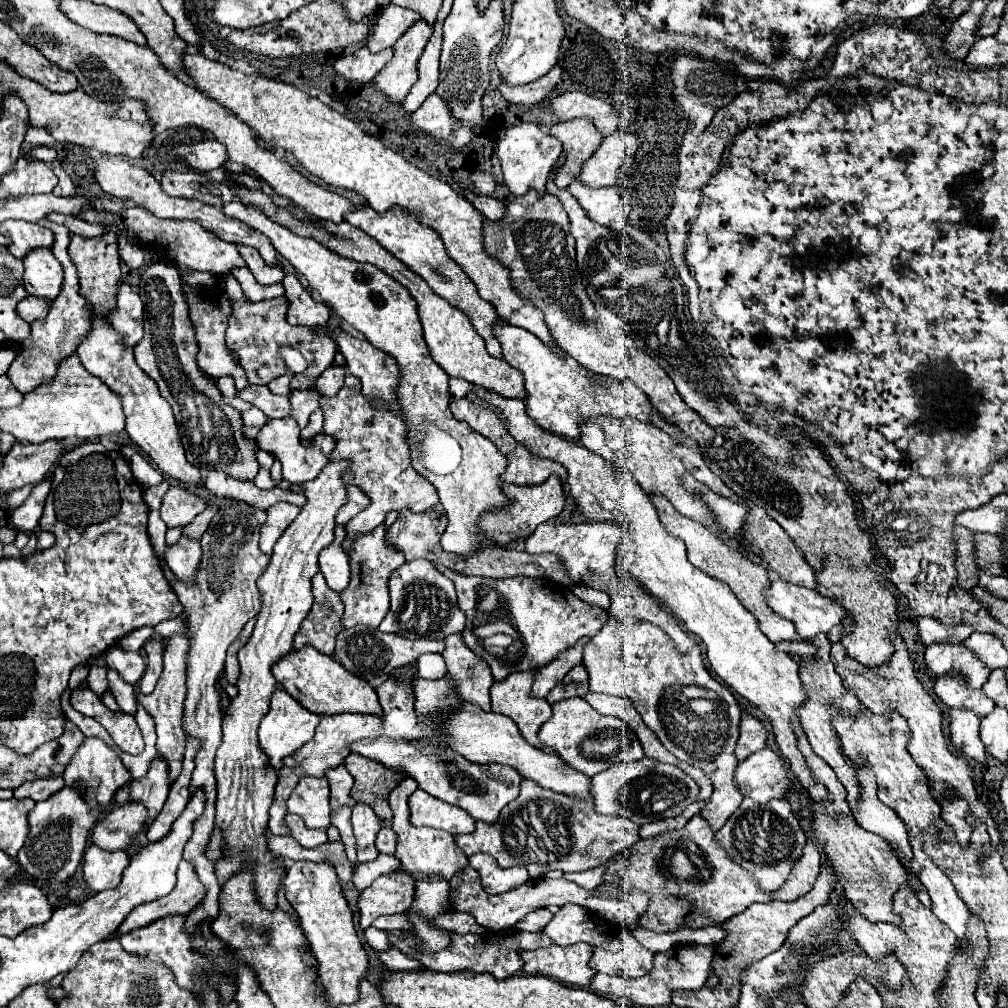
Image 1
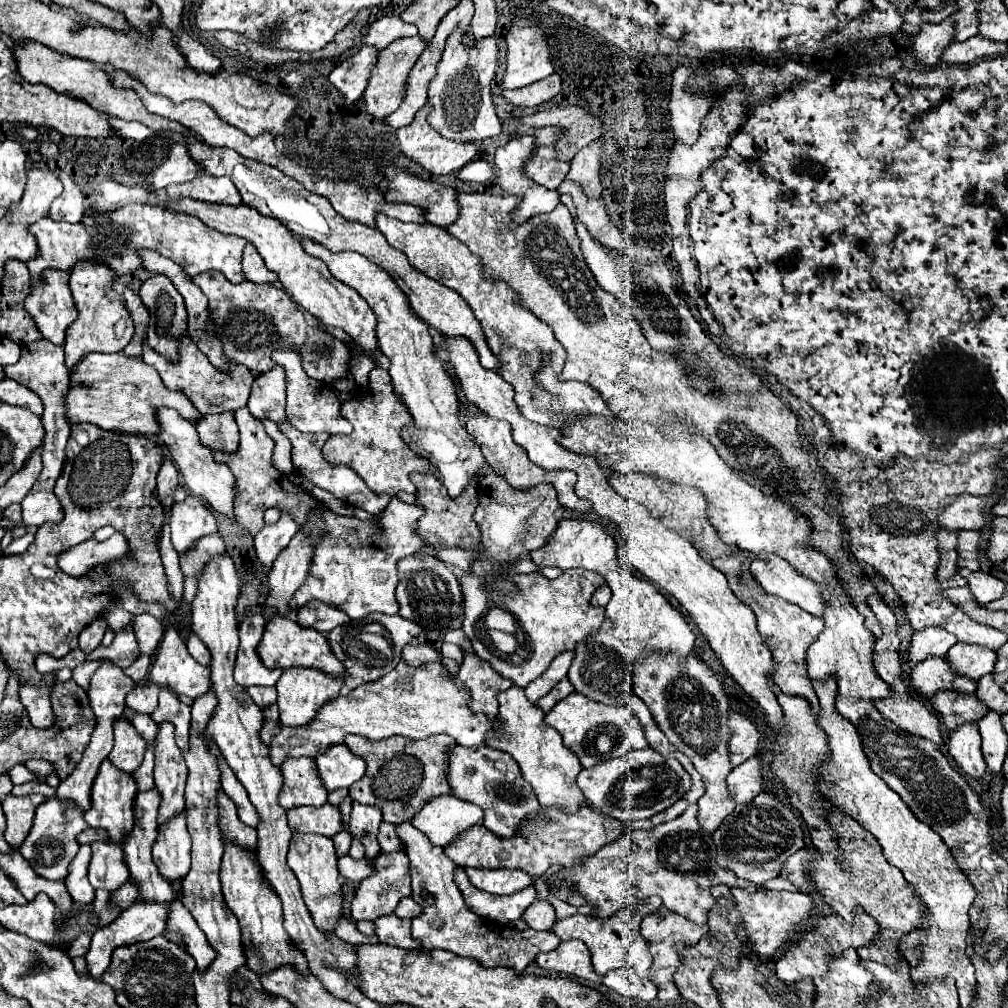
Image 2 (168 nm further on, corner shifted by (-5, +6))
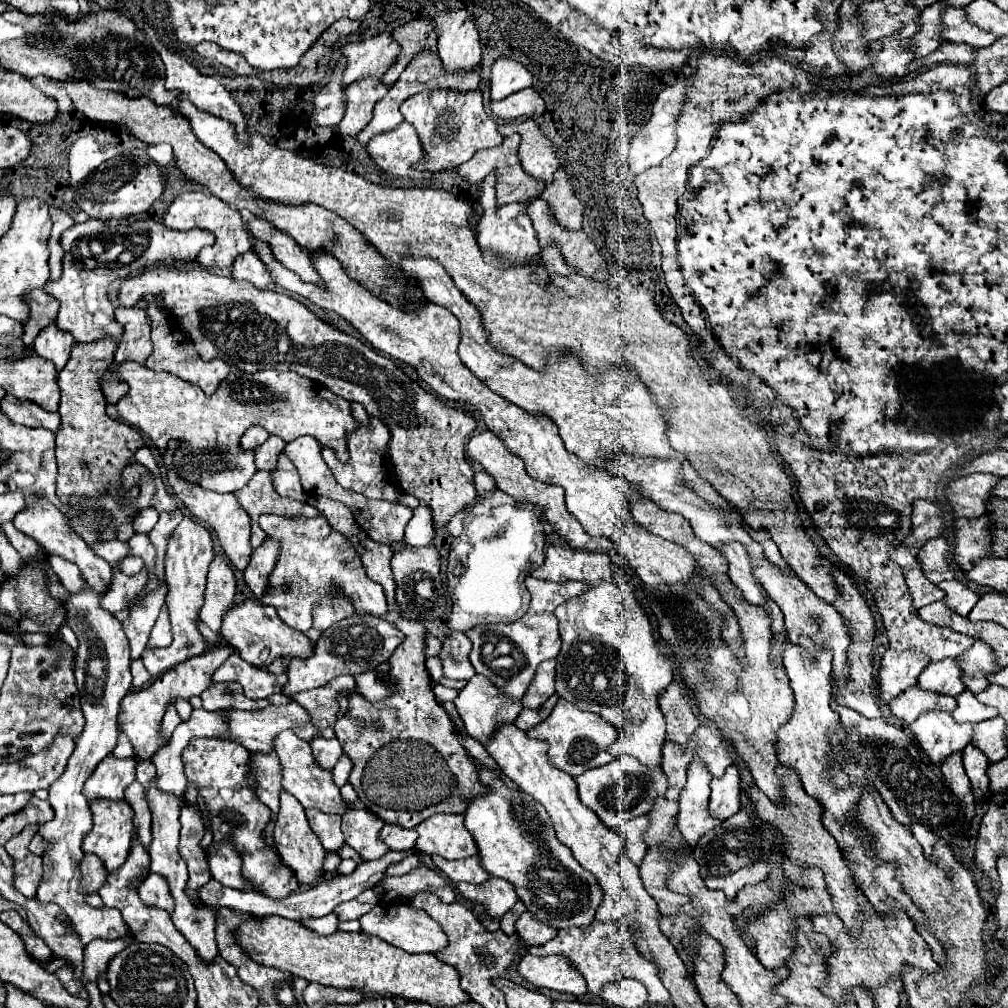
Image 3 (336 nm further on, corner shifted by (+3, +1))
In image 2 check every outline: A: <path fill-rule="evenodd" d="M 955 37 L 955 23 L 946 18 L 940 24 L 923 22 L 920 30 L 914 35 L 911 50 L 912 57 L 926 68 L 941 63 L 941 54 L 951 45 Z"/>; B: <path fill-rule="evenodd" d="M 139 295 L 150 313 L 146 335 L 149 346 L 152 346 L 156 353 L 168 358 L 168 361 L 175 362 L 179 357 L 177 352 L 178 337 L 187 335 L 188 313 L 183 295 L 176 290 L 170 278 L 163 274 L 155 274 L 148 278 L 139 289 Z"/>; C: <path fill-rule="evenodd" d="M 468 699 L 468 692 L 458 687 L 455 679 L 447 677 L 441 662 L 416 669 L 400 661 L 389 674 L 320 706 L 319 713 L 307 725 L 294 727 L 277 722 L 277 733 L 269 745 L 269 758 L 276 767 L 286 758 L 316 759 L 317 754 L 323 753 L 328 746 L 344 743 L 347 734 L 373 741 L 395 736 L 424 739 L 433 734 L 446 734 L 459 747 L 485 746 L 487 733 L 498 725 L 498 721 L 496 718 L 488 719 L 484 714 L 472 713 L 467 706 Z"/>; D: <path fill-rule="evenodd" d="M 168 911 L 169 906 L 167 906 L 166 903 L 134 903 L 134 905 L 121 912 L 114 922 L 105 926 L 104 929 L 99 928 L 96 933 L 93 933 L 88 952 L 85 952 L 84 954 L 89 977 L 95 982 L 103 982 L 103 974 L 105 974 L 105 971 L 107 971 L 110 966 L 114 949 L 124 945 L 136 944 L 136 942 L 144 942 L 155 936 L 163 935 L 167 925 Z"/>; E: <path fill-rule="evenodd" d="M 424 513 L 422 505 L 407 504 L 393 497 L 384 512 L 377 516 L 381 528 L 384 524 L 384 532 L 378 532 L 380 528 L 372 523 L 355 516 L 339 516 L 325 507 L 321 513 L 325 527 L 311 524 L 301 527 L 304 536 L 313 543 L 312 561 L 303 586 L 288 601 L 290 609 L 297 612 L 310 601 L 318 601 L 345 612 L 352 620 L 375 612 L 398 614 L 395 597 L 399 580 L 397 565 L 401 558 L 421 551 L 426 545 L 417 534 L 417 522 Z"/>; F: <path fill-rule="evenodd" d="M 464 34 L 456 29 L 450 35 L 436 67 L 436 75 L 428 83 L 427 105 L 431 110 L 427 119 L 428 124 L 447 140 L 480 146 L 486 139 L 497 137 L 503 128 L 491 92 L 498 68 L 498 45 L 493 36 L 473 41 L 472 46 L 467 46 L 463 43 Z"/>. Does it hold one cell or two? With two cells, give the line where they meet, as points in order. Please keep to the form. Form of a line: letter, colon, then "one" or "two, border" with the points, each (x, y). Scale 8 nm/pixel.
A: one
B: one
C: one
D: one
E: one
F: one

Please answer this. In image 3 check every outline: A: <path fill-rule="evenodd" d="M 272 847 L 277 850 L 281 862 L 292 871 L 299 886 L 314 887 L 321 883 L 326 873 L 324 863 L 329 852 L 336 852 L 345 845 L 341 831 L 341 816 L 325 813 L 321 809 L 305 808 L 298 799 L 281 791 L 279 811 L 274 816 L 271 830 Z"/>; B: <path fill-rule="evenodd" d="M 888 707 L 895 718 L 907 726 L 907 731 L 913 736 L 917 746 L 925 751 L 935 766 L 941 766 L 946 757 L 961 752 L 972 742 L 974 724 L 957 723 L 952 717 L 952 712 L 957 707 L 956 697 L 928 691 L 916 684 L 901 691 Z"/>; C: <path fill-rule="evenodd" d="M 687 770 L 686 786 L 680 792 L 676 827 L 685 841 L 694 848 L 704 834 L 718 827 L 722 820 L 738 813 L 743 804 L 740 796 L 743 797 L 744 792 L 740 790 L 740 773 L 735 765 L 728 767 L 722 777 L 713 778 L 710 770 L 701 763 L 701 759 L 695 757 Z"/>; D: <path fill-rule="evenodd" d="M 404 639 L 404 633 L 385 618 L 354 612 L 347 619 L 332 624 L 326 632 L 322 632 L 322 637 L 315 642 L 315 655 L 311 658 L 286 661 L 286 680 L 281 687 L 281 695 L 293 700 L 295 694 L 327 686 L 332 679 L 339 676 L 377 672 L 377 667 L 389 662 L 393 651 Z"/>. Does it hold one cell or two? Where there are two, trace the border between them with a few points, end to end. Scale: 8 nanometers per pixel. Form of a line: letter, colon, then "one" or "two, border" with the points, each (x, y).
A: two, border (305, 808), (304, 813), (309, 828), (328, 852)
B: two, border (951, 712), (941, 709), (925, 710), (907, 726)
C: two, border (713, 778), (709, 782), (708, 809), (713, 815), (723, 819)
D: one

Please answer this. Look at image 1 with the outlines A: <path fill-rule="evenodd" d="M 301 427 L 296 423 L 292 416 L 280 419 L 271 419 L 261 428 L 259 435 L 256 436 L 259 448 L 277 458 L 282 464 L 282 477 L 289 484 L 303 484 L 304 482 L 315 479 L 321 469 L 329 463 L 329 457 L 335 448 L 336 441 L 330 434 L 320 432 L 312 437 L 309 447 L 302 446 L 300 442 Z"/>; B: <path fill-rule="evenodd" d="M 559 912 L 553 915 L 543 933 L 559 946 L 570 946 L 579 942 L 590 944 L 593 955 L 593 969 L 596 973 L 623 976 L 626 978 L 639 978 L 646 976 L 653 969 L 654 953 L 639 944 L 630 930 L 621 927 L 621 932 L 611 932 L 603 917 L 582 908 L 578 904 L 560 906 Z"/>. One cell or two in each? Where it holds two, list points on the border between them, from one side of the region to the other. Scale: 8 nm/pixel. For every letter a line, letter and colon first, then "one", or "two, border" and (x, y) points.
A: one
B: one

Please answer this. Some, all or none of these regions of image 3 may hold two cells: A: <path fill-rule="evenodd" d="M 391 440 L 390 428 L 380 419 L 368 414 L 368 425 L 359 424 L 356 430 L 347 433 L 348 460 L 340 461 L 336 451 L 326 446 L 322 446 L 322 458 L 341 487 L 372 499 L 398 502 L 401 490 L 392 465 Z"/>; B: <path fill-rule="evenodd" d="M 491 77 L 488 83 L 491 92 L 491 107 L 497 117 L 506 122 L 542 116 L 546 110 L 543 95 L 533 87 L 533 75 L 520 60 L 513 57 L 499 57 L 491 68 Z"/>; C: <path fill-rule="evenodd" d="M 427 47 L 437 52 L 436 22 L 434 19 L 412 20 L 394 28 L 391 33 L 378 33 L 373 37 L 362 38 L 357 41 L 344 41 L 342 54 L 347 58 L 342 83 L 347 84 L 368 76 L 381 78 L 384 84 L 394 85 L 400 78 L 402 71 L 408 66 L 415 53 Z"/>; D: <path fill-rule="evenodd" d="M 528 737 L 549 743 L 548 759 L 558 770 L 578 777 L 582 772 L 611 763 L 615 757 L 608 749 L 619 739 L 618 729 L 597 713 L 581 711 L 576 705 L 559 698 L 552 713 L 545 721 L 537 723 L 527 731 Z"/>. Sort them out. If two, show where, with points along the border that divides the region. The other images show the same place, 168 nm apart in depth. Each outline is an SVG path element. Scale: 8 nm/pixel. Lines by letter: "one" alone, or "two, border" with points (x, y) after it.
A: one
B: two, border (532, 86), (530, 85), (502, 98), (492, 100)
C: two, border (391, 33), (391, 36), (400, 46), (400, 51), (381, 78)
D: one

